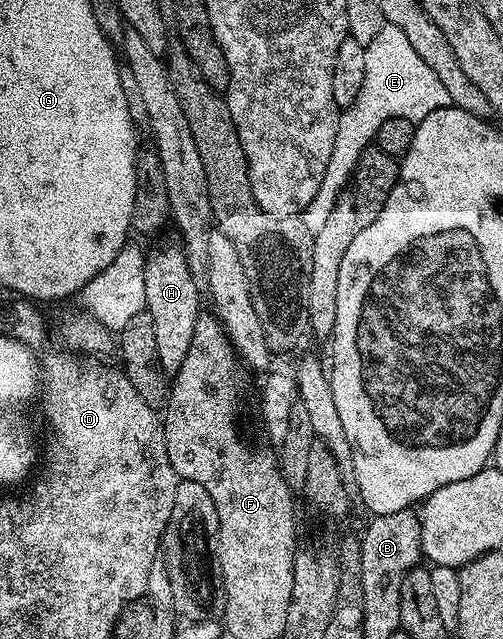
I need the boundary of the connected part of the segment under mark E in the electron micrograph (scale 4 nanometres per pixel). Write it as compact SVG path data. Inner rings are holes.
M385 24L379 34L365 47L366 73L359 95L351 106L340 111L339 129L335 134L327 171L317 192L333 192L338 199L348 187L355 166L365 148L377 137L379 126L390 117L406 118L416 124L437 109L450 107L450 94L434 70L420 58L407 39L407 34L397 26Z

